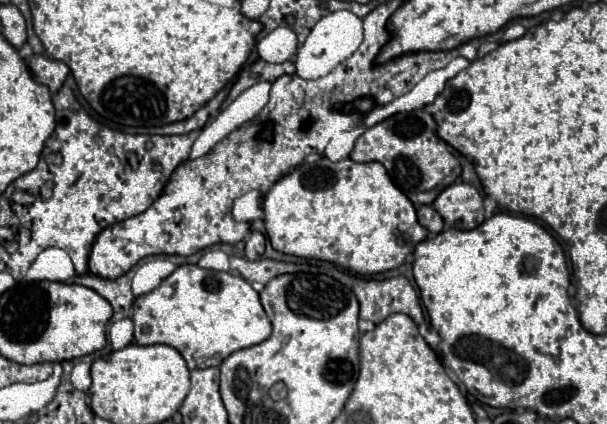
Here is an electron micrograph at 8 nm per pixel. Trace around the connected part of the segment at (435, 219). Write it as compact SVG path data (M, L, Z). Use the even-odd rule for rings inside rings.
M420 206L418 208L418 222L428 228L432 234L438 234L444 230L444 220L432 206Z

